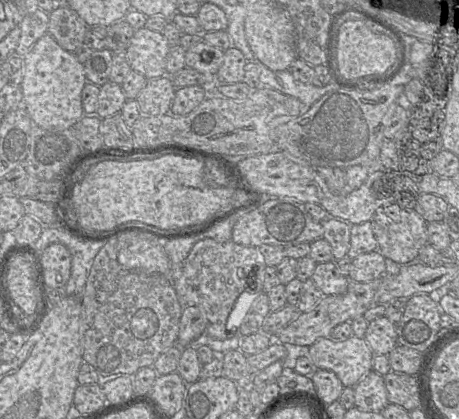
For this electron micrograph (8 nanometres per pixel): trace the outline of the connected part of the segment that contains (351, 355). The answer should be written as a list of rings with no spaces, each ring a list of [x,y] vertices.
[[[351,336],[344,341],[320,338],[308,348],[308,357],[316,369],[329,370],[339,378],[344,387],[354,387],[367,373],[373,370],[374,352],[364,338]]]

